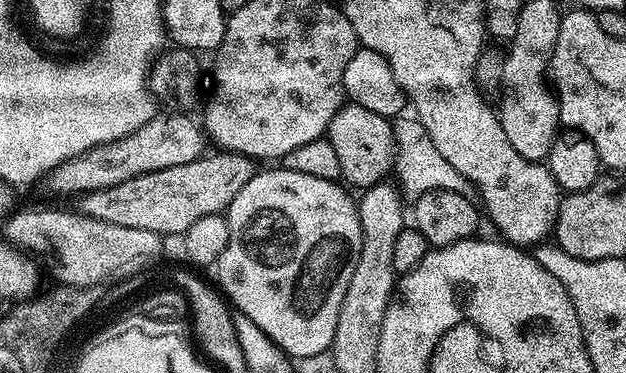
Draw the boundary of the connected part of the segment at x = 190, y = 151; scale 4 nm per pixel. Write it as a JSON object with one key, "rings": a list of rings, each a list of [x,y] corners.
{"rings":[[[160,112],[145,127],[141,127],[138,131],[131,134],[130,137],[125,137],[122,141],[112,143],[106,147],[92,149],[90,153],[86,153],[74,161],[51,170],[49,182],[51,181],[52,187],[59,193],[82,195],[84,193],[91,193],[95,189],[108,189],[114,185],[119,185],[125,179],[133,179],[142,173],[161,171],[165,167],[181,167],[181,163],[193,163],[204,156],[206,149],[203,148],[209,145],[208,138],[205,136],[200,122],[196,118],[195,122],[193,118],[194,116],[186,113]]]}

